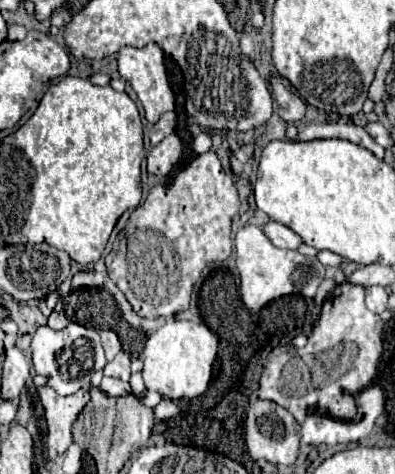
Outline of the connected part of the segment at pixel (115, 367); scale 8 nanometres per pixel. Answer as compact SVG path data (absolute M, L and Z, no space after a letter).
M119 352L111 362L107 362L103 374L105 374L105 376L113 376L113 378L121 378L121 380L127 382L129 376L131 376L131 368L129 368L129 364L131 364L129 354Z

